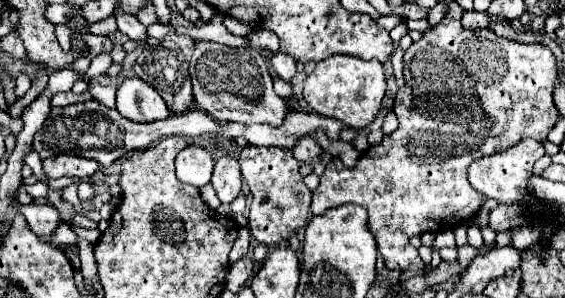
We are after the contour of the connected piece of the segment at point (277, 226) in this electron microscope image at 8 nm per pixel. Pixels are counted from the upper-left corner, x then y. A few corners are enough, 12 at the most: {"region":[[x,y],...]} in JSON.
{"region":[[246,145],[248,229],[268,247],[306,227],[312,195],[292,149]]}

